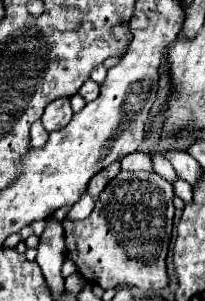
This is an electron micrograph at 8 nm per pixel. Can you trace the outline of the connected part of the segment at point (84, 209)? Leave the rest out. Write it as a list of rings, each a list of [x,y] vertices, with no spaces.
[[[85,195],[79,203],[75,203],[75,207],[71,207],[71,209],[67,211],[67,219],[69,219],[69,221],[87,219],[87,217],[91,215],[93,207],[95,207],[95,201],[93,201],[89,195]]]

